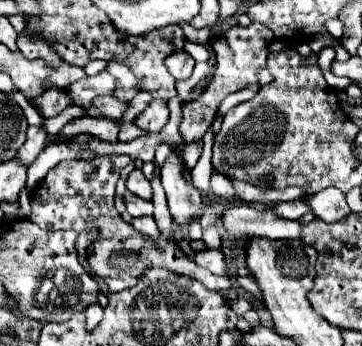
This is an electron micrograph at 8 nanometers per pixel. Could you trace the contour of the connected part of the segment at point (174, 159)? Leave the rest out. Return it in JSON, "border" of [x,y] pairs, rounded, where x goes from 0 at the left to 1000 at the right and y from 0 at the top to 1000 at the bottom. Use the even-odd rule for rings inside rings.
{"border":[[[472,445],[456,480],[445,486],[445,532],[461,561],[461,590],[478,642],[511,653],[528,647],[555,618],[561,584],[555,584],[555,555],[528,543],[500,514],[500,474],[506,457],[494,445]]]}

